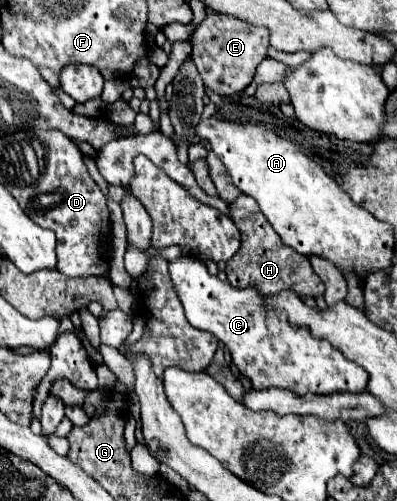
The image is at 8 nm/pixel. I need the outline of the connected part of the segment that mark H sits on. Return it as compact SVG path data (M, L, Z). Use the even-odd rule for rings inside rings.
M241 195L235 203L229 205L231 217L241 231L241 247L239 251L227 261L227 277L233 287L255 287L261 295L271 295L281 289L293 289L299 295L319 297L323 295L325 287L321 279L311 269L311 263L305 255L289 249L281 237L273 231L265 215L259 211L255 199Z

